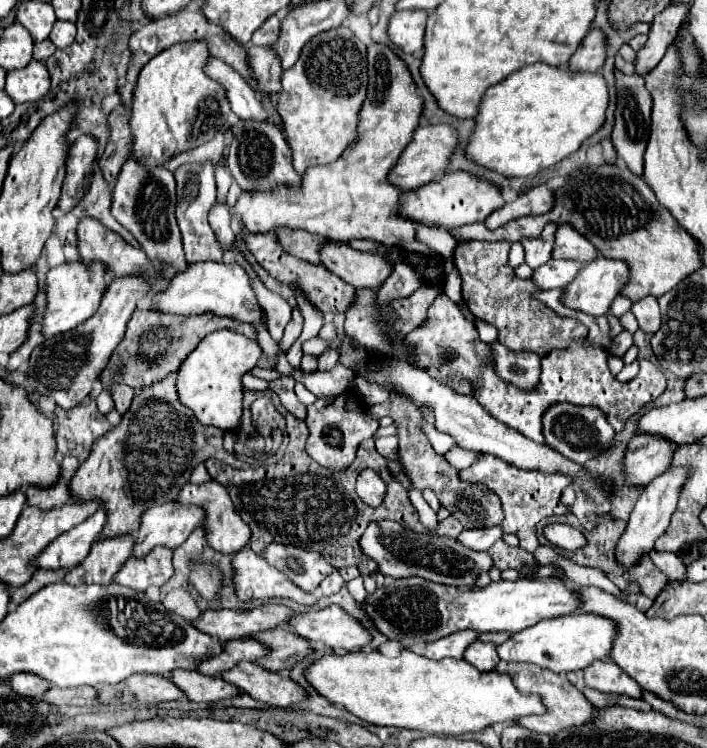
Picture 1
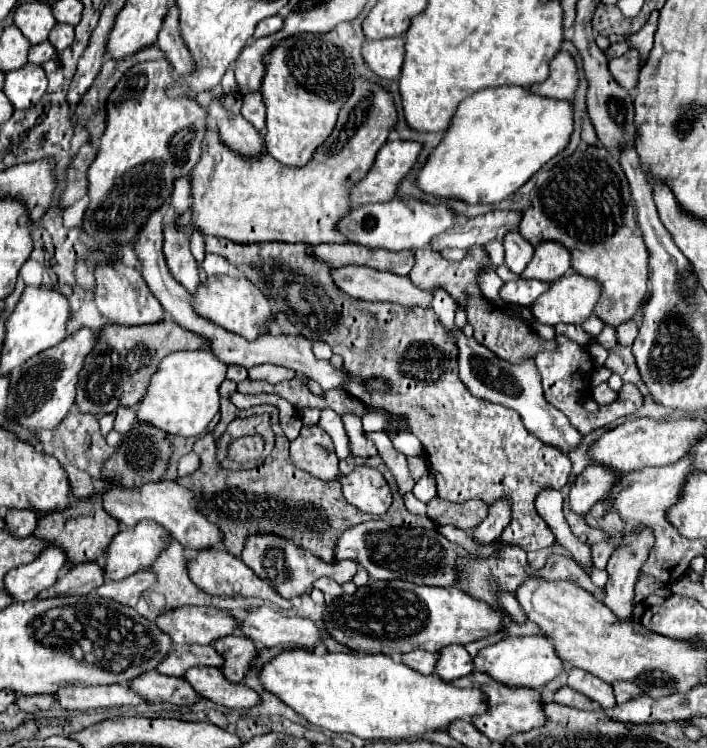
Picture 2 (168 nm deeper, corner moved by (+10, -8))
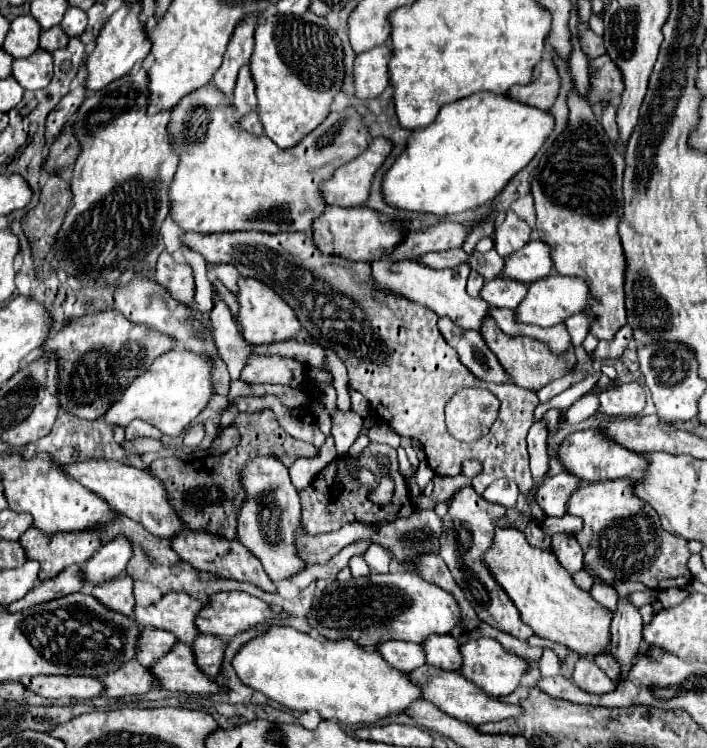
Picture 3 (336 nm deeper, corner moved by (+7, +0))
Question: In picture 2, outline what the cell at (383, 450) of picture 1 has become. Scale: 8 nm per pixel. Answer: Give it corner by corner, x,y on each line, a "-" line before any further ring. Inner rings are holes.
373,432
371,434
377,450
379,450
379,456
381,460
385,462
385,466
389,468
389,472
393,474
395,478
395,484
399,488
399,494
405,496
407,492
411,492
413,488
413,478
409,476
409,470
407,470
407,460
405,460
405,454
397,452
389,440
389,436
385,432

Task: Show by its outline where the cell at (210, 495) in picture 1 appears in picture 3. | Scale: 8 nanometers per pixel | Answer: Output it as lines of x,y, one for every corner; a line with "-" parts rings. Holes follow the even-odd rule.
84,460
84,462
66,464
60,468
70,478
78,480
84,488
98,494
106,502
110,502
110,506
120,510
124,516
128,516
134,522
140,522
156,538
172,538
174,534
182,530
182,520
176,516
176,512
168,504
164,486
152,474
148,474
148,470
138,470
114,460

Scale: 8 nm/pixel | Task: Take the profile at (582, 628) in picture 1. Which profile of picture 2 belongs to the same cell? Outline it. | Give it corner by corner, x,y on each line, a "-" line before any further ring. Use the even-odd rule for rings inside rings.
543,634
507,636
503,640
499,640
497,644
483,648
475,656
475,670
485,672
491,678
495,678
497,682
503,682
509,686
541,688
565,672
565,662
559,658
553,642
549,642
549,638
545,638

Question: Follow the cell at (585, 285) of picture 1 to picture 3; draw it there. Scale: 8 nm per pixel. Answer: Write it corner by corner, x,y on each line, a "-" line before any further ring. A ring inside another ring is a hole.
560,274
540,278
540,280
528,284
528,292
526,292
524,300
520,302
520,306
516,308
516,322
536,324
536,326
562,324
572,314
584,312
586,302
588,302
588,294
590,294
590,290
588,290
588,286
584,284
582,278
560,276

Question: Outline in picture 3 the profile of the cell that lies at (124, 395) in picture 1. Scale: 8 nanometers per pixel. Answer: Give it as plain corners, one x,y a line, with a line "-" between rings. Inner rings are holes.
134,420
126,428
126,440
136,440
136,438
156,438
156,440
160,440
162,434
154,426
150,426
150,424
142,422
142,420

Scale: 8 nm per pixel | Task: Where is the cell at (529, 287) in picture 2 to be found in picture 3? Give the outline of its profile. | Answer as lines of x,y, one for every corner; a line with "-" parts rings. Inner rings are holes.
494,278
494,280
484,282
480,290
480,298
494,308
514,310
522,302
526,290
528,290
526,284
506,280
506,278

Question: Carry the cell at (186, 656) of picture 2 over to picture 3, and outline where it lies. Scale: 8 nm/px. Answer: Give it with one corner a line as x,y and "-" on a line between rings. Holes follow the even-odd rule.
142,628
140,654
136,654
136,660
148,668
156,660
160,660
164,654
168,654
174,644
176,644
176,636
172,632
156,630
156,628

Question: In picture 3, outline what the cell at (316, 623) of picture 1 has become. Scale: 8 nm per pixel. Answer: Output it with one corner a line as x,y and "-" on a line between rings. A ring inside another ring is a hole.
220,592
208,596
204,610
196,616
196,628
200,634
212,634
230,640
242,630
248,630
266,620
278,620
284,616
274,612
266,602
246,592

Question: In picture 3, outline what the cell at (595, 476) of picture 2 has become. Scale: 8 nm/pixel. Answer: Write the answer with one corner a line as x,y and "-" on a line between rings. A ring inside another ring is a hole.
560,472
558,476
544,478
540,482
534,498
546,516
564,516
568,496
576,488
578,488
578,478
574,478
568,472

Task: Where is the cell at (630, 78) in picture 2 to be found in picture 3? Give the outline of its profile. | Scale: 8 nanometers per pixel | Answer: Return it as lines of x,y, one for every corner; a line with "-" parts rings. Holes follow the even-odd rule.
604,54
596,60
590,60
590,90
588,90
588,102
602,104
602,102
614,102
624,90
622,74
618,66

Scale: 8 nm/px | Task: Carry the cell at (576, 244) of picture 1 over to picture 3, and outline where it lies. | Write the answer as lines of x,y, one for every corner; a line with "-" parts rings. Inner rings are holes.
530,240
526,246
504,258
504,270
500,276
518,282
534,282
548,276
550,268
550,246
540,240

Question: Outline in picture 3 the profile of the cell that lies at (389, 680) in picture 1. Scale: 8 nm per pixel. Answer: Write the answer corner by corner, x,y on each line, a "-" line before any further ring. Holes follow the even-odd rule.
274,624
264,634
246,642
232,658
232,666
242,684
262,692
266,698
298,712
316,710
324,720
338,720
350,726
370,726
386,718
390,712
404,712
406,706
410,706
410,702
422,698
420,686
412,684
406,674
388,666
380,654
366,652
354,642
344,642
344,638
318,640
284,624

